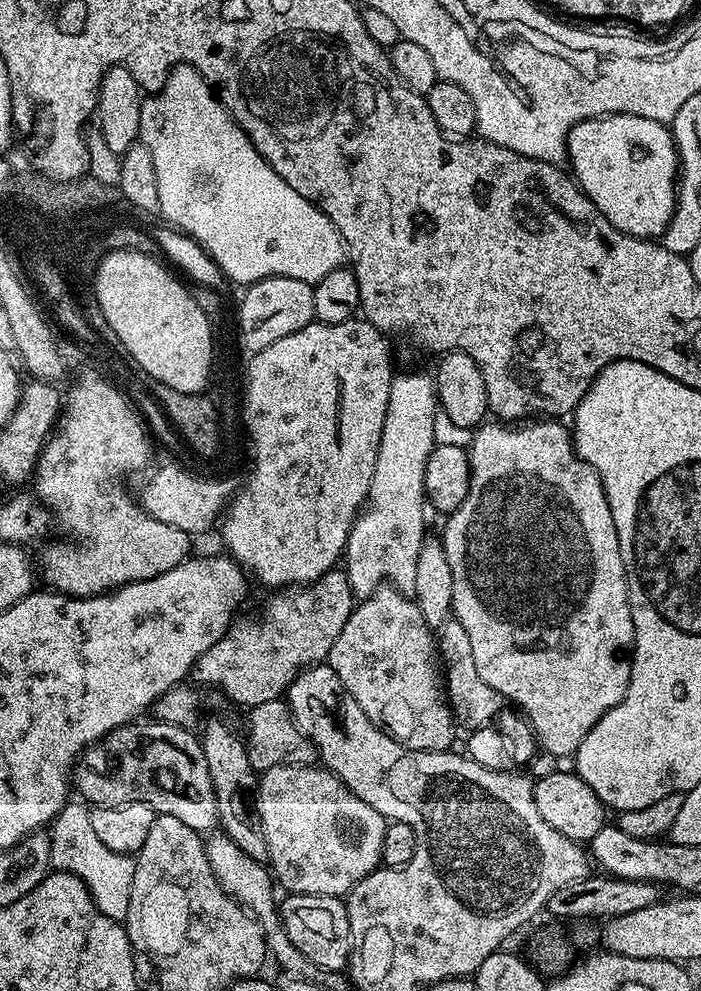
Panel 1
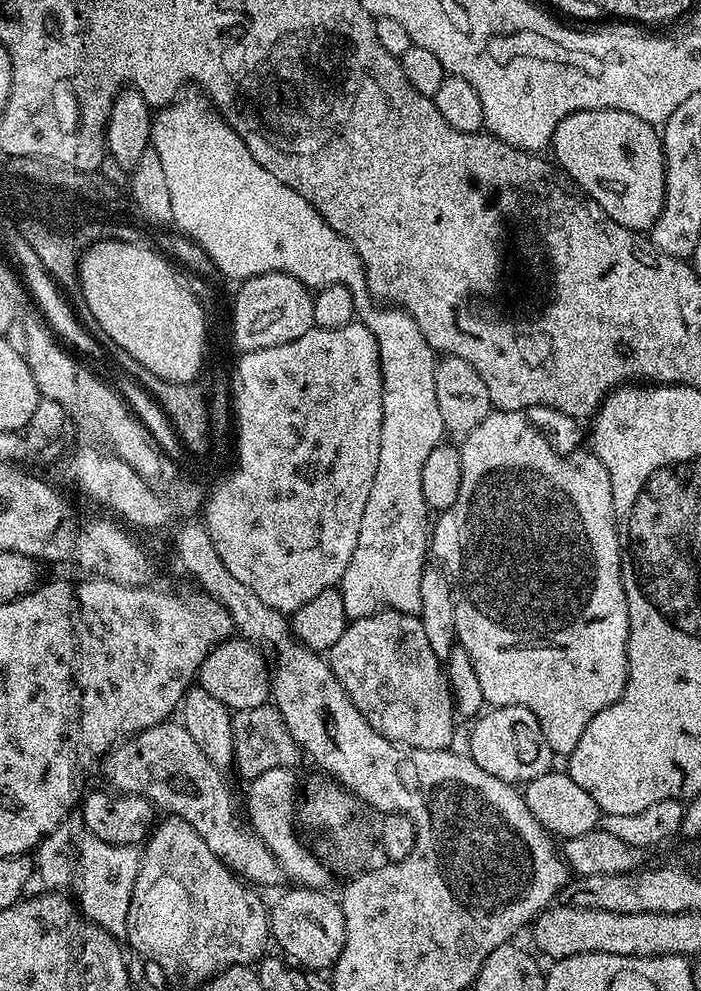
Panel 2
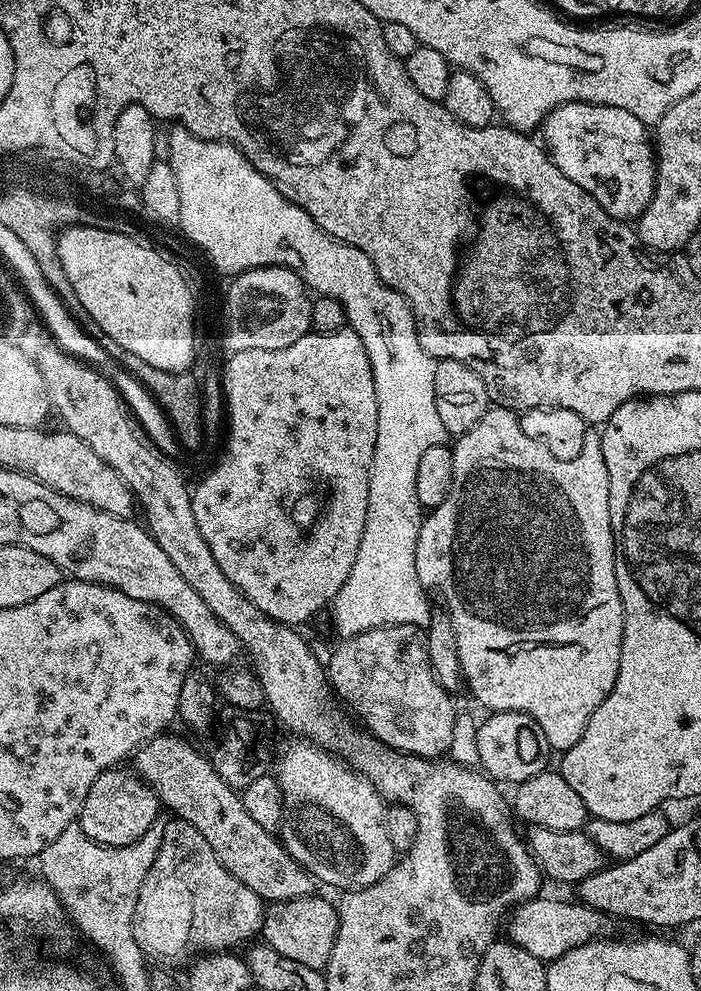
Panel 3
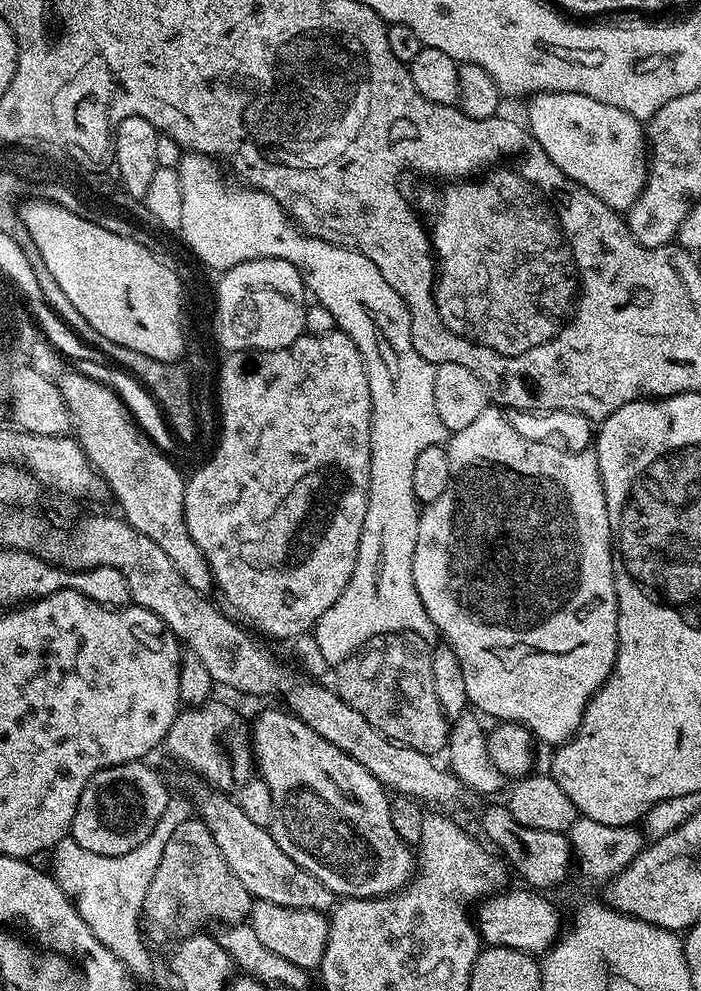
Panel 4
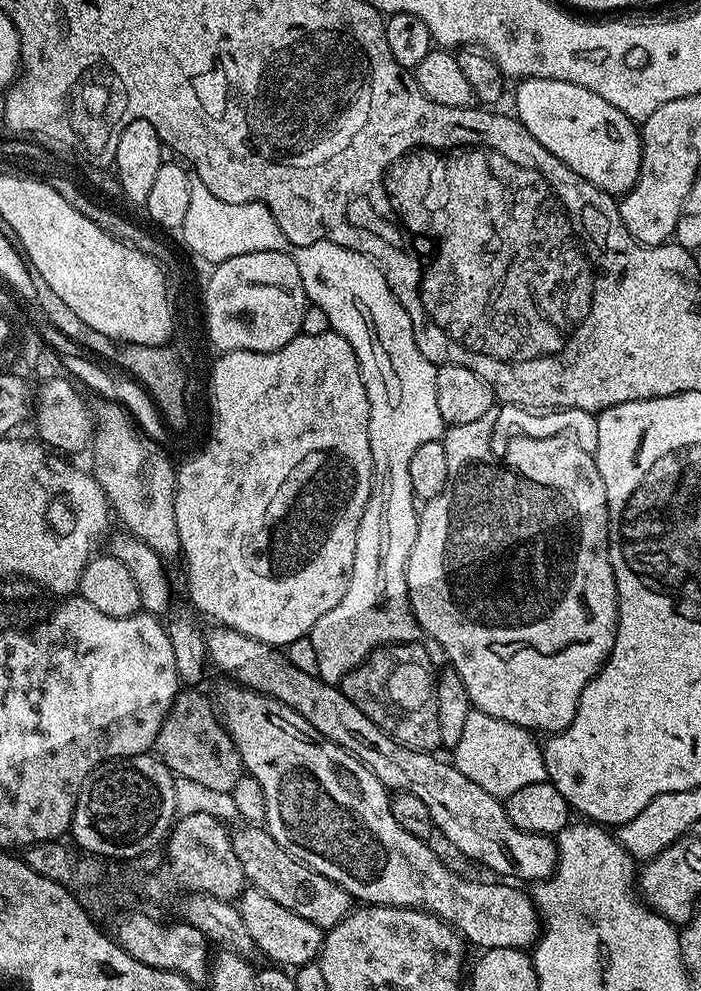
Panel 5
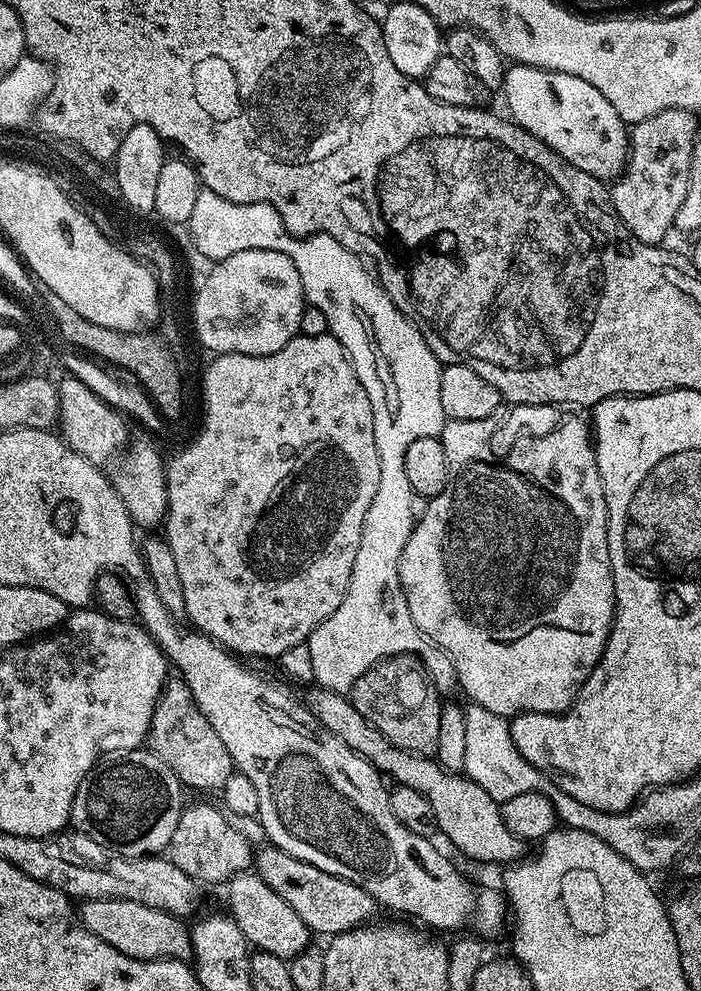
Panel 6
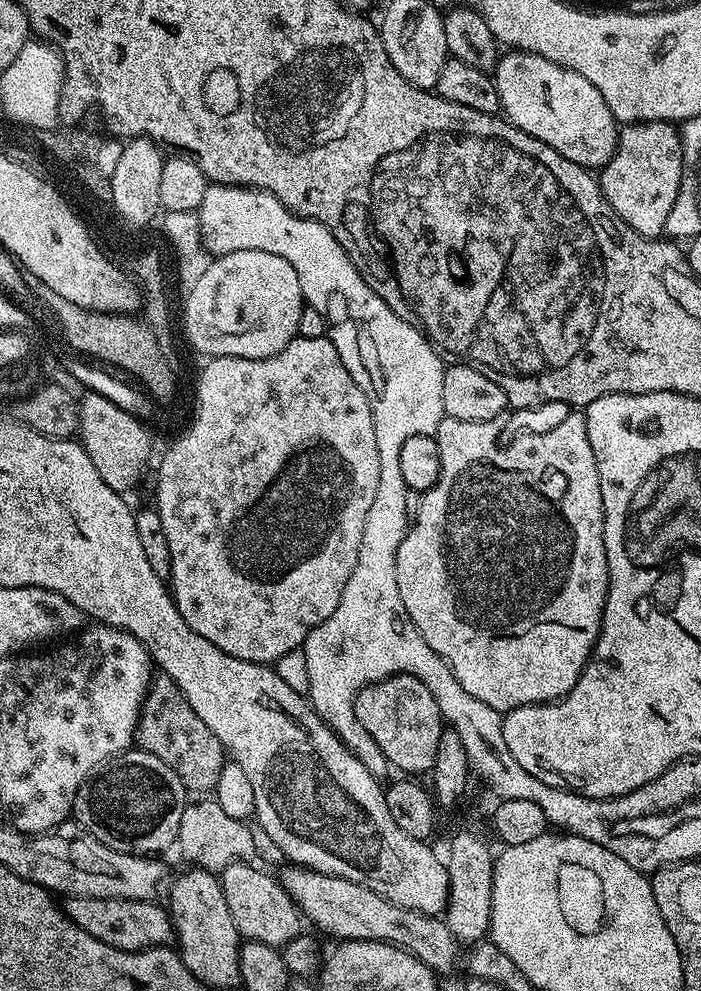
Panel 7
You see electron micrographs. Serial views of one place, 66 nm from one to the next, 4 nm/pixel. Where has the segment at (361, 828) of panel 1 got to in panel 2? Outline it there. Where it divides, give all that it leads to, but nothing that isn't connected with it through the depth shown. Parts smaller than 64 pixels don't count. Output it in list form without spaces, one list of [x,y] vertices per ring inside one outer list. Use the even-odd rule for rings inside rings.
[[[275,768],[266,770],[266,774],[258,774],[247,785],[248,787],[248,816],[247,823],[253,832],[266,842],[266,846],[278,858],[285,877],[293,885],[302,888],[327,889],[330,869],[324,861],[319,860],[311,847],[300,845],[296,837],[298,833],[298,784],[296,788],[297,773],[291,768]]]

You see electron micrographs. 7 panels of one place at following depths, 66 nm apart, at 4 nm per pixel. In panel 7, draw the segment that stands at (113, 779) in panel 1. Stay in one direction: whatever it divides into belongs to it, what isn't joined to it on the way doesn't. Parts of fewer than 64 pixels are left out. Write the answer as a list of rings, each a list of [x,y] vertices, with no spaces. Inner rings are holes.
[[[287,867],[279,869],[278,879],[286,894],[290,894],[300,909],[301,917],[328,935],[337,936],[337,941],[381,940],[414,954],[414,958],[437,974],[448,972],[455,966],[462,945],[454,938],[444,918],[424,916],[420,912],[398,906],[382,898],[382,894],[374,894],[374,890],[341,876],[327,876],[312,868]]]

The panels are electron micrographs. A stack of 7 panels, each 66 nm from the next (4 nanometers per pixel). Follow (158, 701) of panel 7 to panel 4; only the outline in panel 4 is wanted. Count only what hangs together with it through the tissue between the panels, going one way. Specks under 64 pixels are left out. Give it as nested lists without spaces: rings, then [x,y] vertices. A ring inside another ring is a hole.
[[[219,698],[207,700],[204,704],[185,707],[174,718],[170,730],[162,745],[180,764],[185,764],[196,776],[201,776],[205,785],[211,786],[225,794],[236,794],[246,782],[254,776],[254,757],[252,754],[252,733],[249,721],[243,720],[228,704]]]

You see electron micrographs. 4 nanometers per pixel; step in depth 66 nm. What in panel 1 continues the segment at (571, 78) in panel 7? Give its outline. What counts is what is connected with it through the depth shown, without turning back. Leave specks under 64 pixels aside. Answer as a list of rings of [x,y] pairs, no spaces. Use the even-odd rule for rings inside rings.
[[[614,114],[578,122],[568,131],[566,160],[572,163],[570,172],[580,189],[618,231],[638,240],[655,241],[663,237],[676,209],[678,157],[671,131],[661,121],[634,114]]]

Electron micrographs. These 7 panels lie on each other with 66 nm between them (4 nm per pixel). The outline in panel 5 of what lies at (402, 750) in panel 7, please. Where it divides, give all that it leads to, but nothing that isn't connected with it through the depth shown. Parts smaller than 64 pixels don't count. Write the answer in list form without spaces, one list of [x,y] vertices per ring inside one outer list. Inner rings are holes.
[[[423,643],[384,644],[375,648],[363,664],[346,673],[338,686],[370,722],[380,724],[382,721],[384,731],[398,743],[421,750],[436,750],[441,747],[436,677],[432,659]]]

